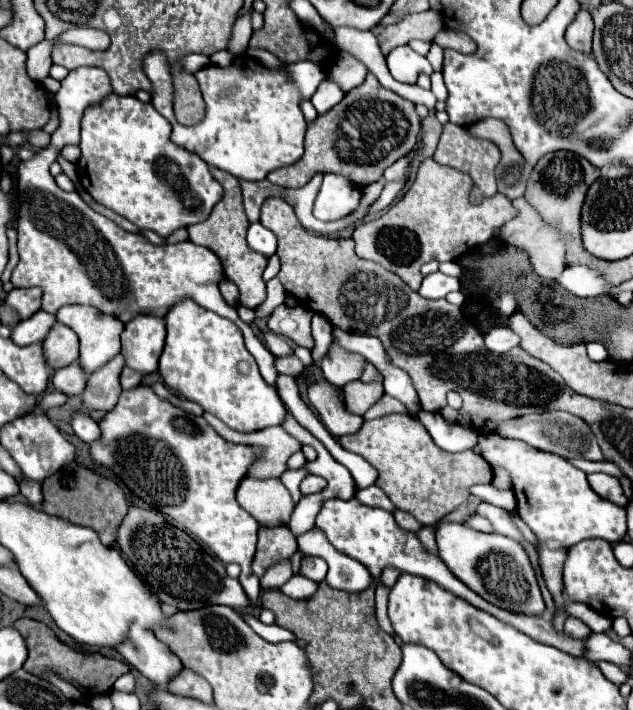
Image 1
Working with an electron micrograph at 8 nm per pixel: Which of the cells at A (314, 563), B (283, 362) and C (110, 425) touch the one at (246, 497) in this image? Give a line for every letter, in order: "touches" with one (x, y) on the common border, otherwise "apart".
A: apart
B: apart
C: touches (240, 504)

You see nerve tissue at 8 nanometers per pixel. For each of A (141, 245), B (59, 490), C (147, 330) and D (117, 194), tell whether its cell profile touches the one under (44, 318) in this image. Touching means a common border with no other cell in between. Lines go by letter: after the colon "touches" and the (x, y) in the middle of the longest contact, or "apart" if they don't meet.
A: touches (48, 311)
B: apart
C: apart
D: apart

